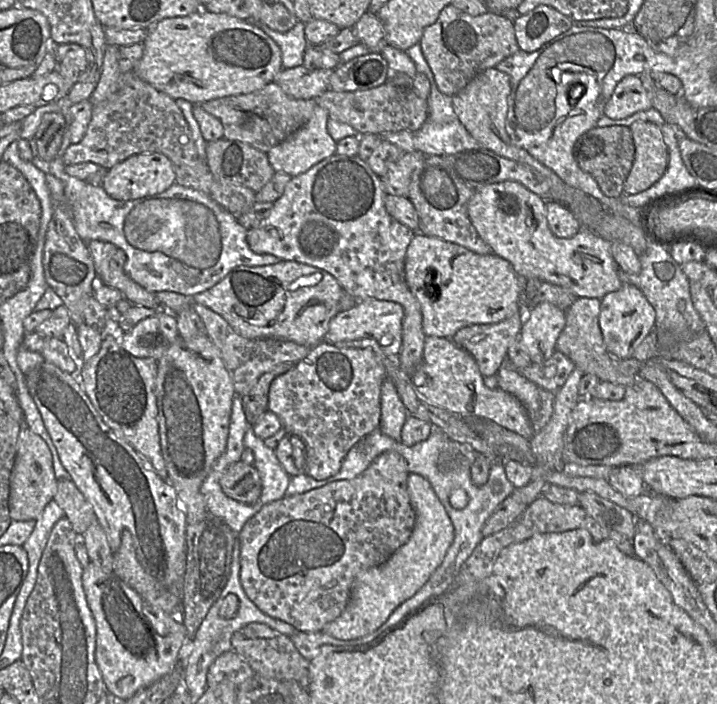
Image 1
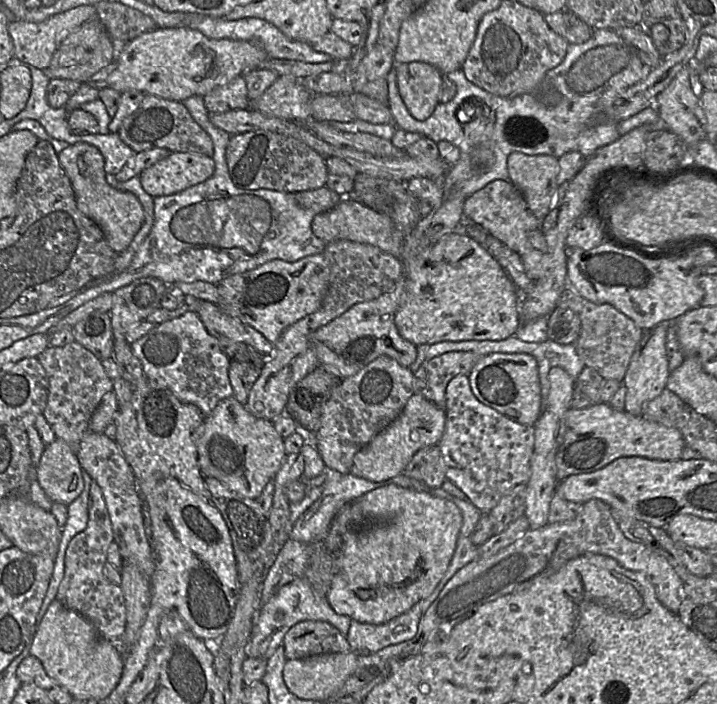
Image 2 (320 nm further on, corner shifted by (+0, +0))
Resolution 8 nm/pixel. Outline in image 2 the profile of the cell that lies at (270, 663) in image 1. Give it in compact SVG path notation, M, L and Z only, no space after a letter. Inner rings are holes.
M303 621L295 624L285 634L283 650L287 660L309 656L346 653L351 647L344 634L324 621Z

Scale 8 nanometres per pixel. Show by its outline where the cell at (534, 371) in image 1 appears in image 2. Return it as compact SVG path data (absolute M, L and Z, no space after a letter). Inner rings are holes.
M585 366L574 379L569 407L581 409L599 403L599 389L603 381L605 380L597 371Z

